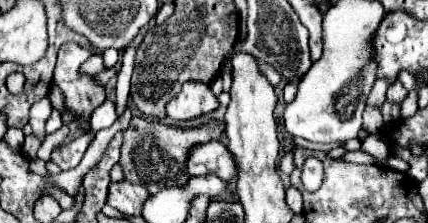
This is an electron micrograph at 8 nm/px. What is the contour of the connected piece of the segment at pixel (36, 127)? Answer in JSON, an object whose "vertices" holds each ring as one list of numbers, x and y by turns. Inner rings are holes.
{"vertices":[[43,97,41,101,37,101,31,107,29,125,33,127,33,133,35,133,35,137,39,141,45,141,45,121,47,121,49,115,51,115,51,101,49,101,49,97]]}

